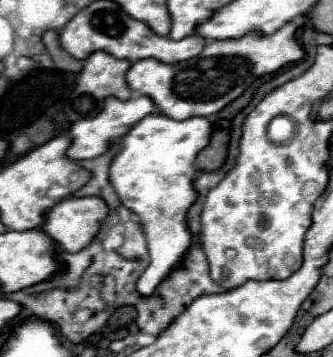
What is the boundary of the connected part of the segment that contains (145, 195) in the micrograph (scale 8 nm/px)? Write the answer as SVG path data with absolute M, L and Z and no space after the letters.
M157 112L145 116L121 138L123 148L111 162L109 180L123 206L139 216L147 236L151 262L137 280L137 294L143 294L143 298L149 298L173 270L183 268L187 250L191 250L193 232L187 224L187 214L199 198L193 184L195 160L211 142L213 132L215 124L205 116L173 120Z

